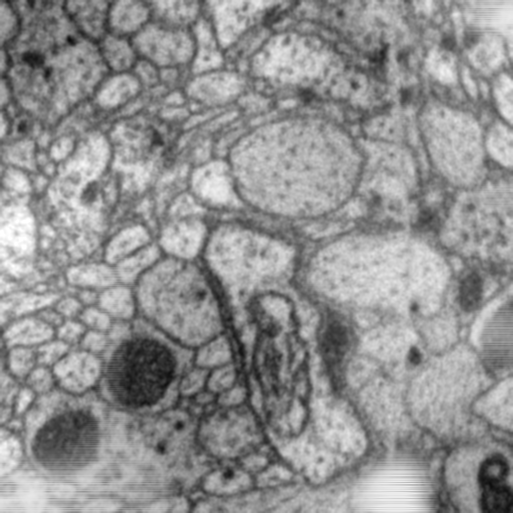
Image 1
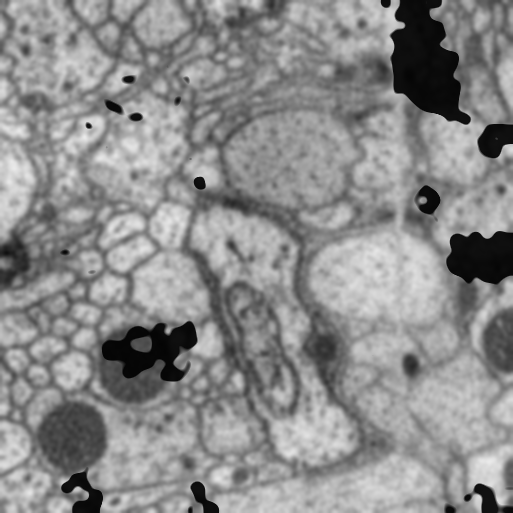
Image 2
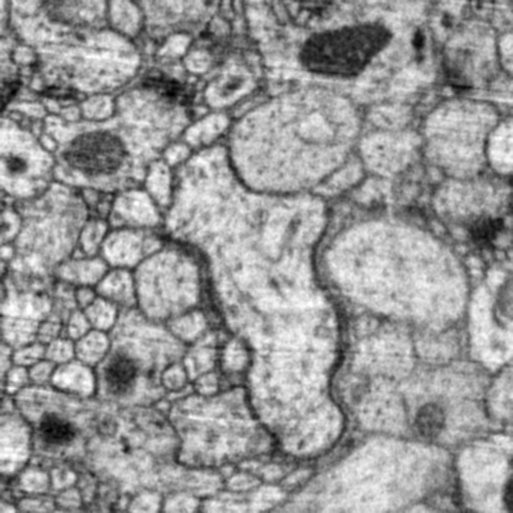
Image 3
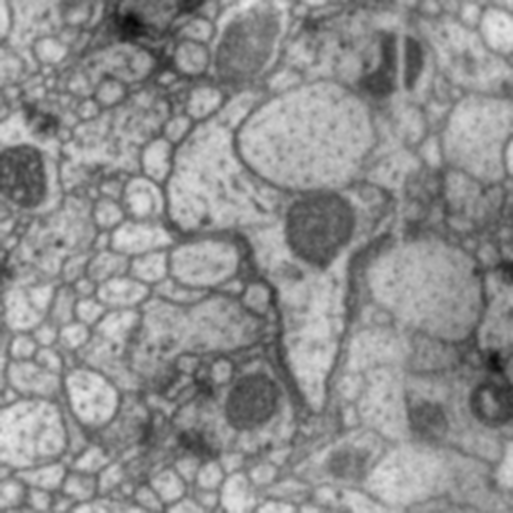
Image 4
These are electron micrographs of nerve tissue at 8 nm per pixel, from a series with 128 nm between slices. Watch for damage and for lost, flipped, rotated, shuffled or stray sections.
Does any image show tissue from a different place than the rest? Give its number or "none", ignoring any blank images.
none

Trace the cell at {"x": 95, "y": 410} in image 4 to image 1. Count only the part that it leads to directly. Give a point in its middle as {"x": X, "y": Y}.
{"x": 79, "y": 371}

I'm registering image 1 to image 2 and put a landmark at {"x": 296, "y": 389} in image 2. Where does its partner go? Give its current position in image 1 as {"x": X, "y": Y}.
{"x": 305, "y": 383}

